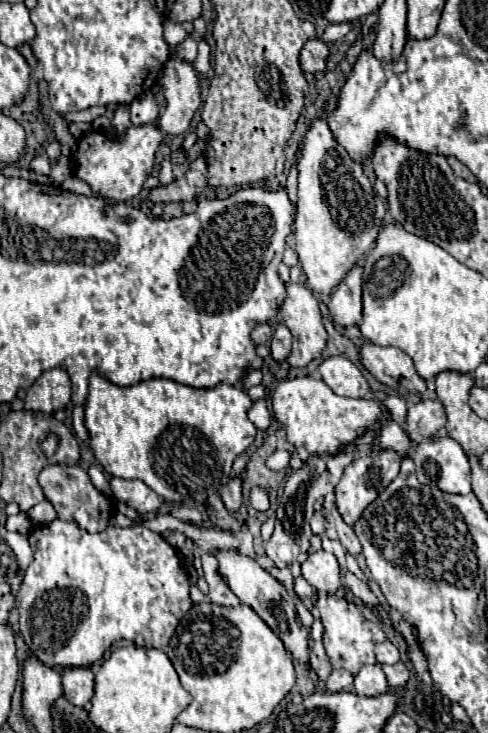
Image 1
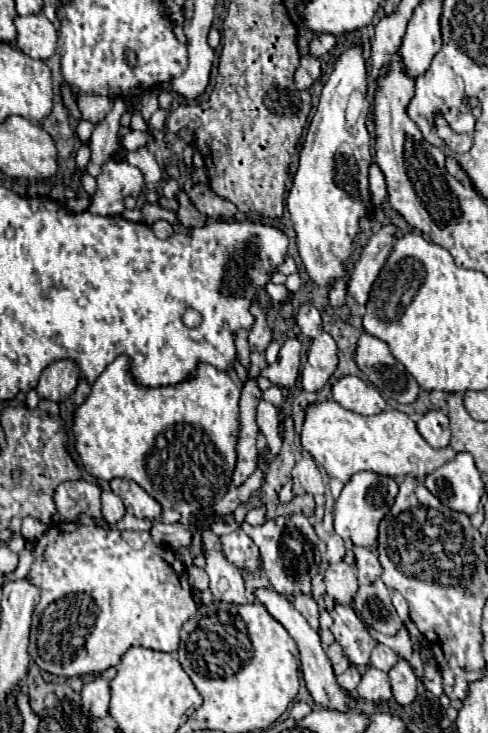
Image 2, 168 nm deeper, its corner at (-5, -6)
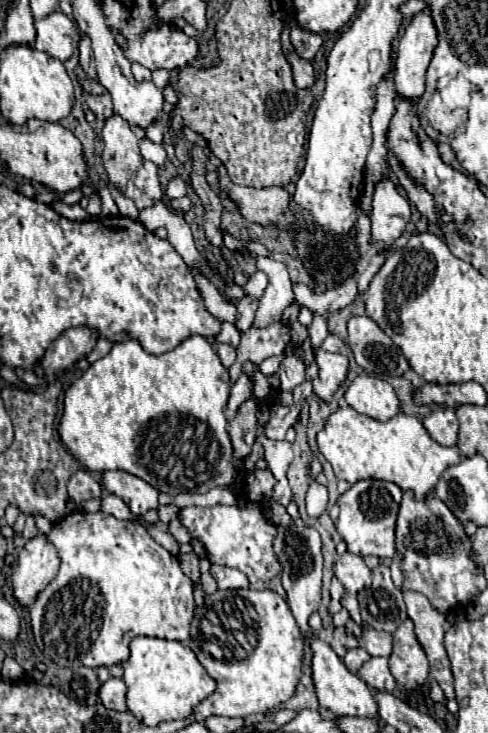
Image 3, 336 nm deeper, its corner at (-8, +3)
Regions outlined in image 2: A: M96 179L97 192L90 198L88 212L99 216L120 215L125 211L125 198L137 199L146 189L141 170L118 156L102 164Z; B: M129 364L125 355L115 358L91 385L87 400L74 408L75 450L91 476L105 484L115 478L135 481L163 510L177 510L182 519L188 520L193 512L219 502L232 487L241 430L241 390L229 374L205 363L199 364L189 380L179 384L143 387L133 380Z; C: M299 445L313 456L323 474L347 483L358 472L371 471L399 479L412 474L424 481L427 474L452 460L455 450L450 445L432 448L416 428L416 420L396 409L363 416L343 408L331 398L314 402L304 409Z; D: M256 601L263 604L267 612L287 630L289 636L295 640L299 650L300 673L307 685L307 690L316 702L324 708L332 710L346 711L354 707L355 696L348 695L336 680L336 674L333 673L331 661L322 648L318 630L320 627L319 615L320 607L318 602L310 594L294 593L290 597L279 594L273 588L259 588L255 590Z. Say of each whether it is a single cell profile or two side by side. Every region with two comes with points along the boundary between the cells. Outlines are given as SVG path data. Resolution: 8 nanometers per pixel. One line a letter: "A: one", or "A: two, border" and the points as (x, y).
A: one
B: one
C: one
D: two, border (290, 597), (292, 605), (317, 630)

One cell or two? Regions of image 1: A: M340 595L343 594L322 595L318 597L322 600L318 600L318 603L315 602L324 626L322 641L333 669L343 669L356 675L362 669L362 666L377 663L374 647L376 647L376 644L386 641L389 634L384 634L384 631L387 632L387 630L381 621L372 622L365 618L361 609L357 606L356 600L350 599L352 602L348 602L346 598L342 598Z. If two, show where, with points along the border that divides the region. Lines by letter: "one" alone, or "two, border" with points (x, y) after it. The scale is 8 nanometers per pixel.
A: one

